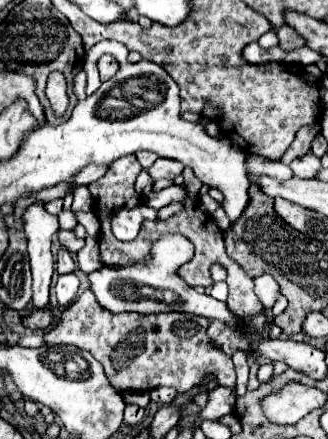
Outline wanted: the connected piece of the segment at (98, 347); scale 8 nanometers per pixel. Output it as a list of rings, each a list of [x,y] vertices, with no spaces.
[[[84,290],[80,298],[62,314],[60,324],[44,338],[48,344],[74,344],[88,350],[102,366],[110,384],[118,392],[148,392],[158,386],[172,386],[178,392],[188,392],[204,384],[208,374],[222,386],[234,386],[236,374],[228,354],[214,346],[208,338],[208,320],[194,314],[112,314],[104,312],[92,292]]]

